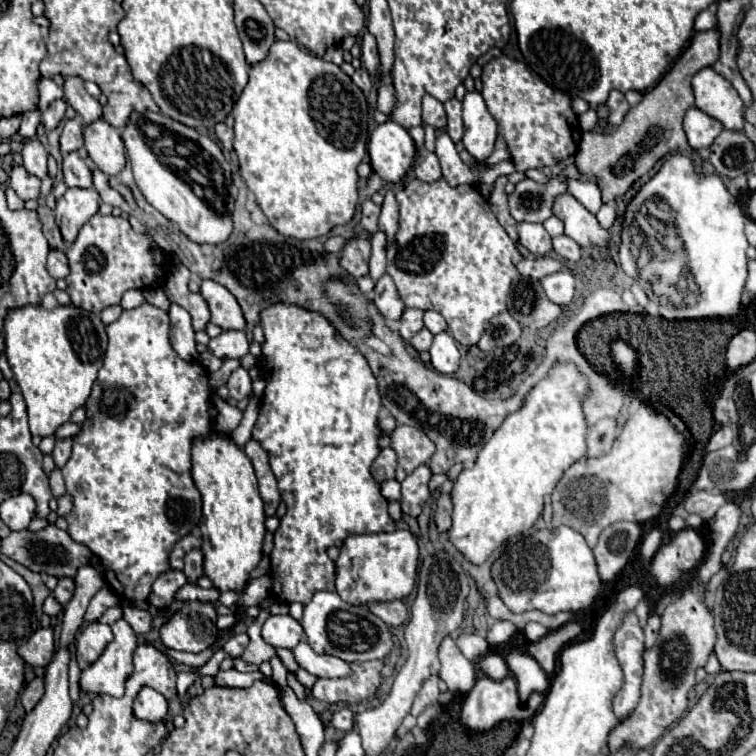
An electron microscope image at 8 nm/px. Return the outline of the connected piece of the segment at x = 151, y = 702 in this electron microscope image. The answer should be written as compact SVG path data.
M143 686L135 698L133 712L141 720L149 720L149 722L163 720L167 714L167 700L161 692L157 692L149 686Z

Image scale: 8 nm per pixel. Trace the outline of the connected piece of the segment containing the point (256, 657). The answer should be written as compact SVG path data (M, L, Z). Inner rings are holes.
M265 598L261 604L259 604L259 616L251 622L251 626L247 628L247 634L249 634L249 638L251 638L251 642L249 642L249 646L245 648L245 652L243 652L243 660L245 662L251 662L251 664L261 664L263 660L269 660L269 658L273 658L275 656L275 648L271 646L271 644L267 644L265 640L263 640L263 636L261 636L261 626L263 626L263 622L269 618L269 608L271 608L271 604L273 604L273 598Z

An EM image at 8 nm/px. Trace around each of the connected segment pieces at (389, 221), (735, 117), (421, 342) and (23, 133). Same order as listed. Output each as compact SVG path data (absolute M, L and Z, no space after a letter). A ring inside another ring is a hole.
M389 190L385 194L385 202L383 202L383 210L381 210L381 218L379 218L379 228L385 230L385 234L389 234L389 242L393 242L393 234L397 232L397 200L393 198L393 190Z
M705 68L693 78L693 94L701 112L719 120L727 130L743 132L743 100L729 80L721 78L713 68Z
M427 328L419 330L419 332L417 332L417 334L413 334L413 338L411 338L411 346L413 346L417 352L429 350L431 342L433 342L433 334L431 334Z
M33 110L29 114L23 114L23 122L21 122L21 128L19 128L19 136L21 138L35 138L35 132L37 132L39 122L41 122L39 110Z

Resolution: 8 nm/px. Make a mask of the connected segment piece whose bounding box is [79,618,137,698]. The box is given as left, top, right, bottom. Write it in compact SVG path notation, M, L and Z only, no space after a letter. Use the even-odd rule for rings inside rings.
M123 618L117 620L111 630L115 636L113 642L107 644L99 660L95 660L89 668L81 672L79 686L83 692L111 694L119 698L125 690L125 678L133 668L131 656L137 646L137 638Z

